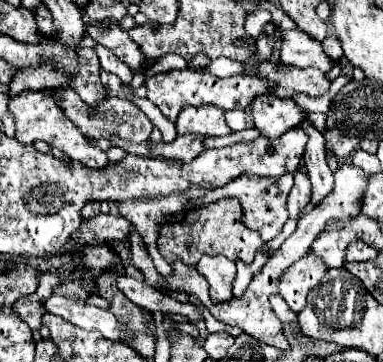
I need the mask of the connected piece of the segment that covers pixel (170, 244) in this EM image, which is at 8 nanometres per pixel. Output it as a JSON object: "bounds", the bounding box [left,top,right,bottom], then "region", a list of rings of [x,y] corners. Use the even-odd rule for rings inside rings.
{"bounds":[157,198,263,266],"region":[[[225,198],[225,200],[213,202],[213,204],[207,204],[195,212],[191,212],[183,222],[165,226],[159,232],[157,248],[169,264],[175,262],[175,258],[181,258],[181,262],[185,262],[187,266],[193,266],[193,258],[191,258],[193,252],[201,252],[201,254],[209,254],[209,256],[221,254],[233,262],[243,260],[245,264],[251,264],[255,258],[255,252],[261,250],[263,242],[257,232],[253,232],[245,224],[237,222],[237,218],[241,218],[241,204],[233,198]]]}

